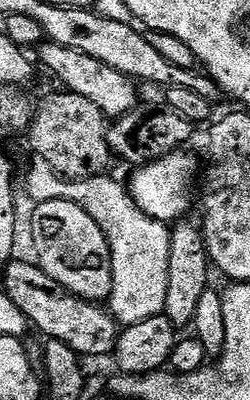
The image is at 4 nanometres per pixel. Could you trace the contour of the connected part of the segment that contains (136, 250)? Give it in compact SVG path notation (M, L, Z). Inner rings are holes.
M39 158L30 159L31 167L27 170L27 190L35 197L36 203L48 202L49 200L65 200L75 202L93 216L93 220L101 228L101 232L107 237L111 246L111 297L109 309L115 315L116 322L130 324L149 320L153 316L163 313L163 297L167 291L169 280L169 244L171 243L171 232L166 222L159 222L146 215L134 202L130 189L123 186L115 178L107 178L106 173L95 175L94 178L64 178L55 173L49 164L45 164Z

